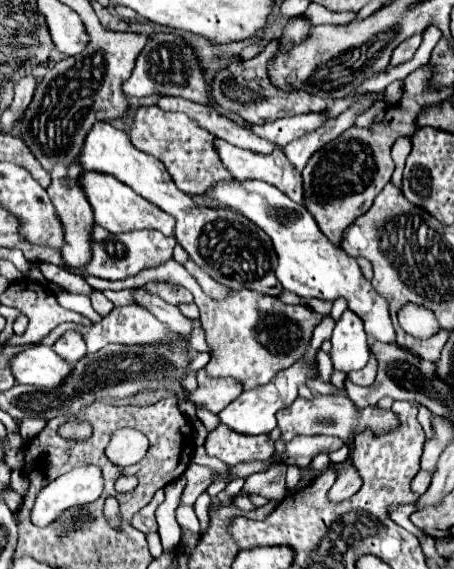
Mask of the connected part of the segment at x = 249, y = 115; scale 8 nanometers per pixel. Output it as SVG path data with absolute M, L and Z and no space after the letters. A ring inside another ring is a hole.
M272 40L258 58L254 60L232 60L226 68L220 68L212 80L212 98L216 104L224 110L230 110L238 114L242 120L250 124L264 124L268 120L276 120L282 116L282 110L290 114L304 114L304 112L318 112L320 108L326 108L326 102L322 98L310 96L302 90L280 90L276 88L268 78L268 64L274 58L274 52L278 48L278 40Z

